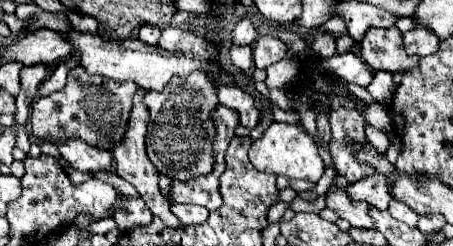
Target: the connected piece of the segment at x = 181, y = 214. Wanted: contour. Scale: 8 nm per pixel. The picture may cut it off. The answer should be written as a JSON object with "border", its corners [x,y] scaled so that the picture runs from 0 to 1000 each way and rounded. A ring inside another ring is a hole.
{"border":[[[380,829],[375,862],[406,911],[446,911],[459,886],[459,854],[428,829]]]}

